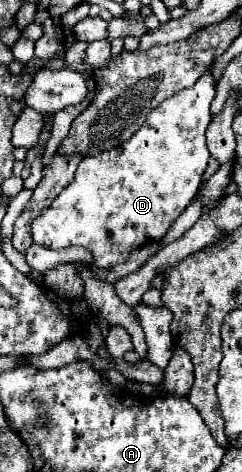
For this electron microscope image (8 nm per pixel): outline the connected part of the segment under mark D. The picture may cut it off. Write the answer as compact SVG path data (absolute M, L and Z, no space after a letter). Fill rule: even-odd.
M214 63L208 71L204 71L196 85L174 93L156 109L152 109L144 125L128 141L104 153L84 157L76 169L74 181L52 201L52 205L40 217L30 223L32 241L48 249L84 247L92 253L92 267L98 267L102 271L110 271L114 265L124 263L130 253L140 249L142 245L150 241L160 241L170 229L170 225L178 219L178 215L196 197L202 175L208 167L210 153L206 149L204 131L212 121L210 101L216 91L216 79L212 69Z

